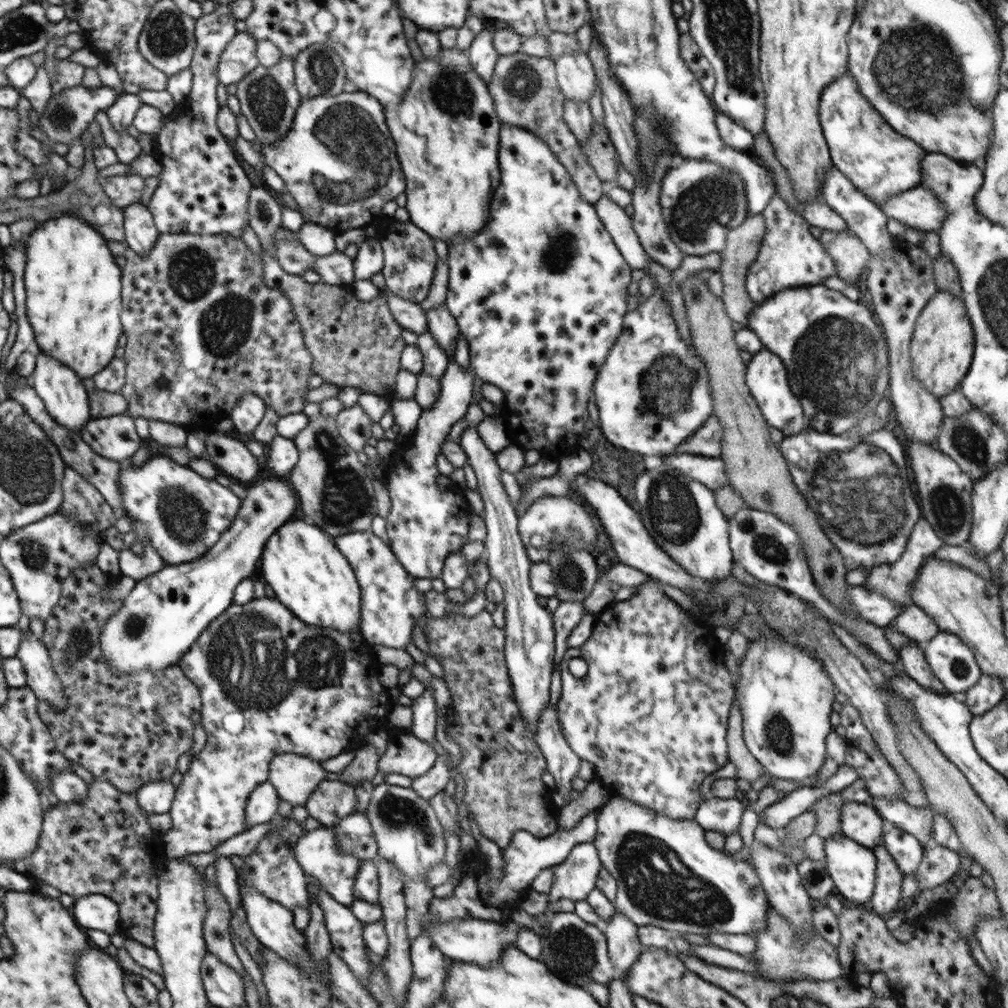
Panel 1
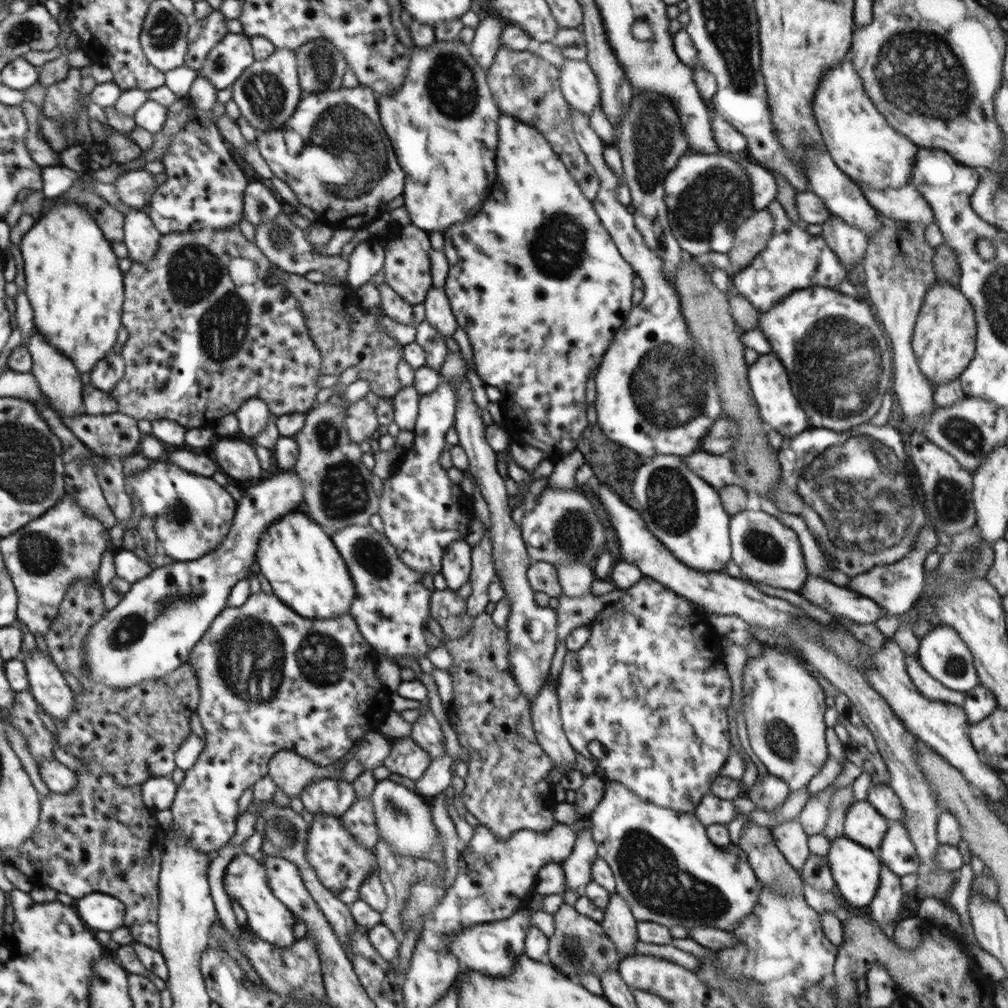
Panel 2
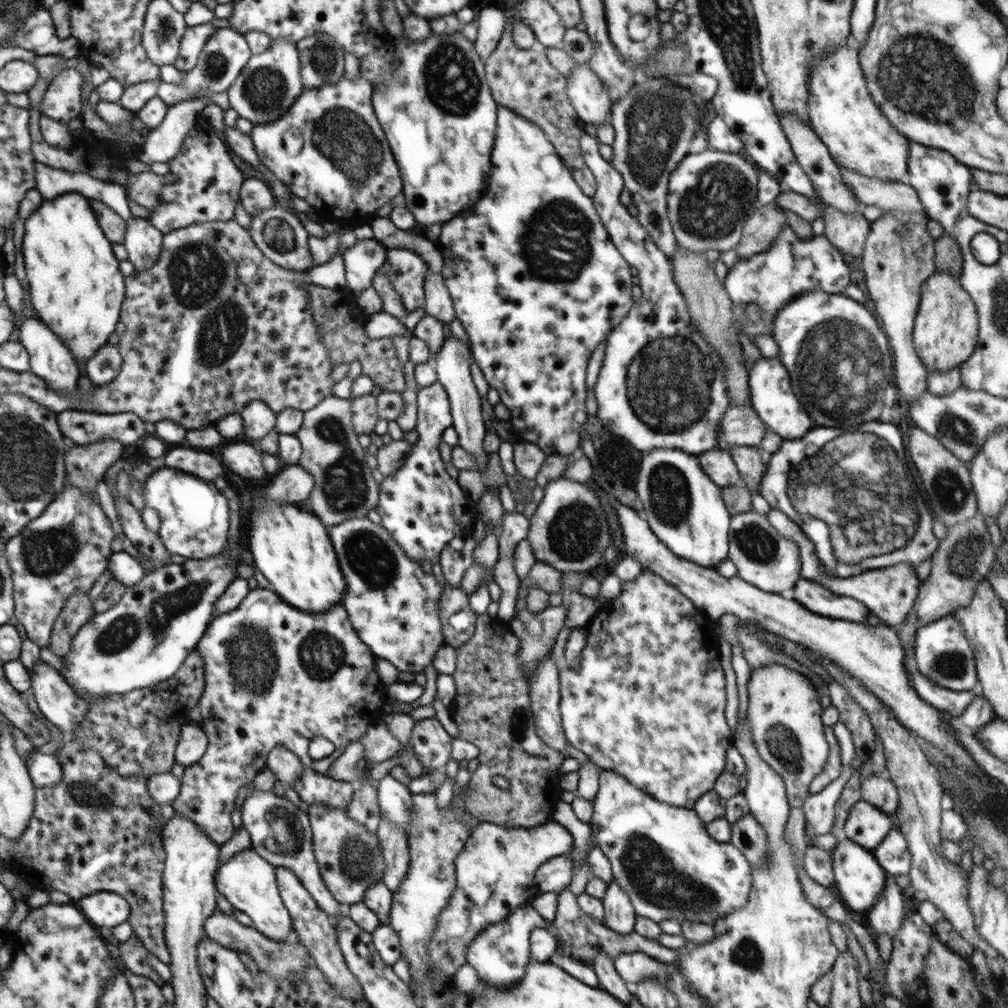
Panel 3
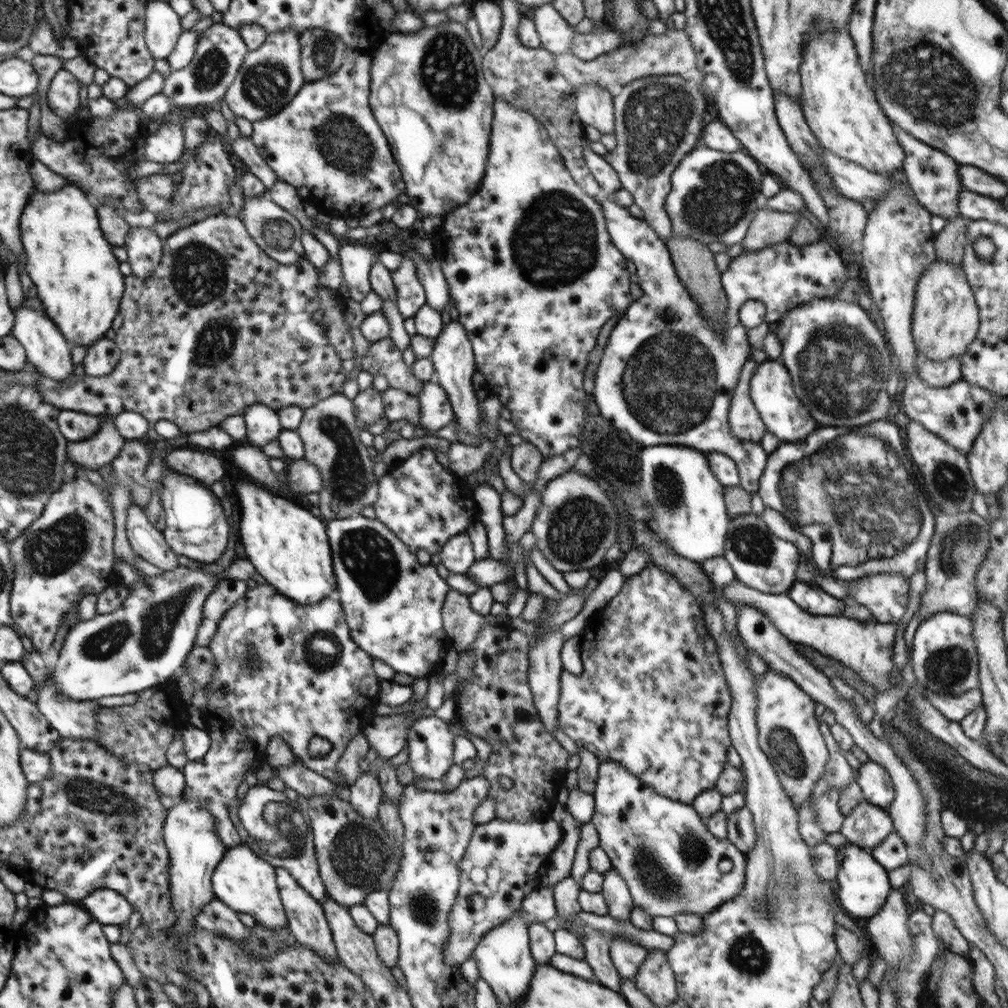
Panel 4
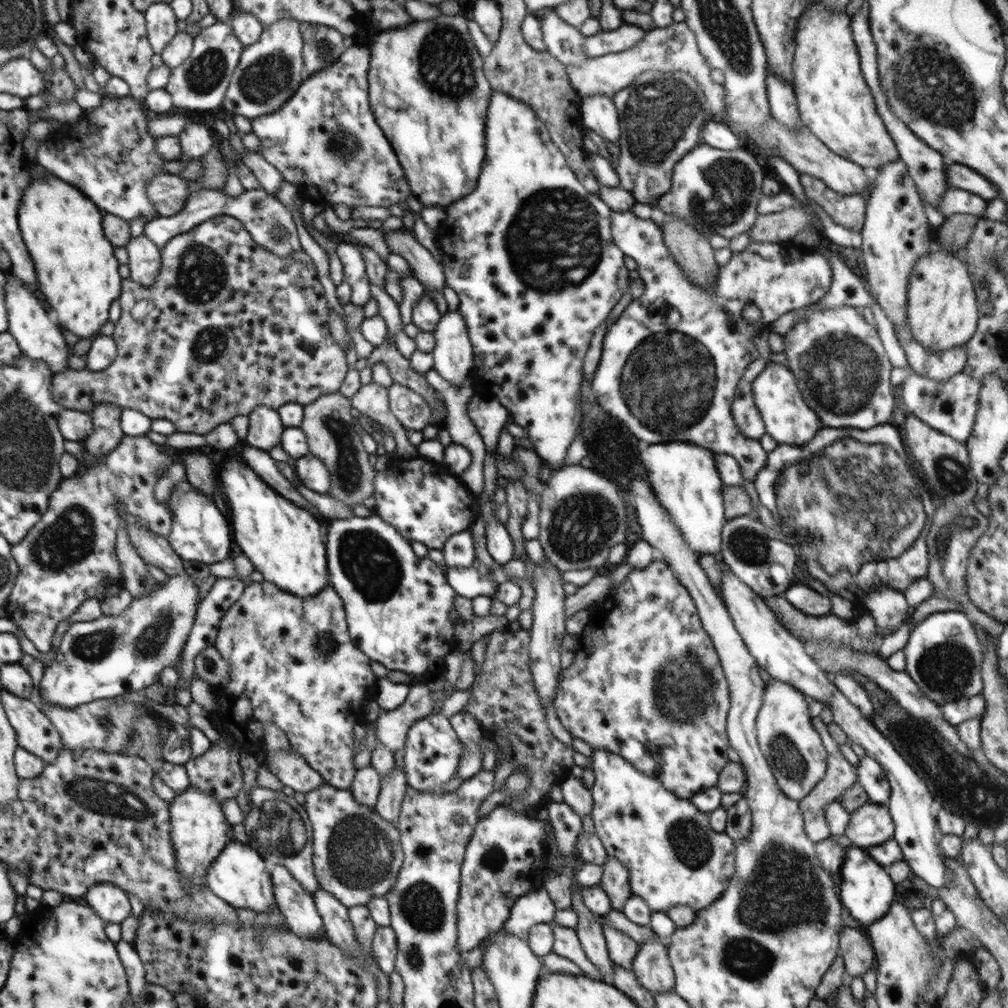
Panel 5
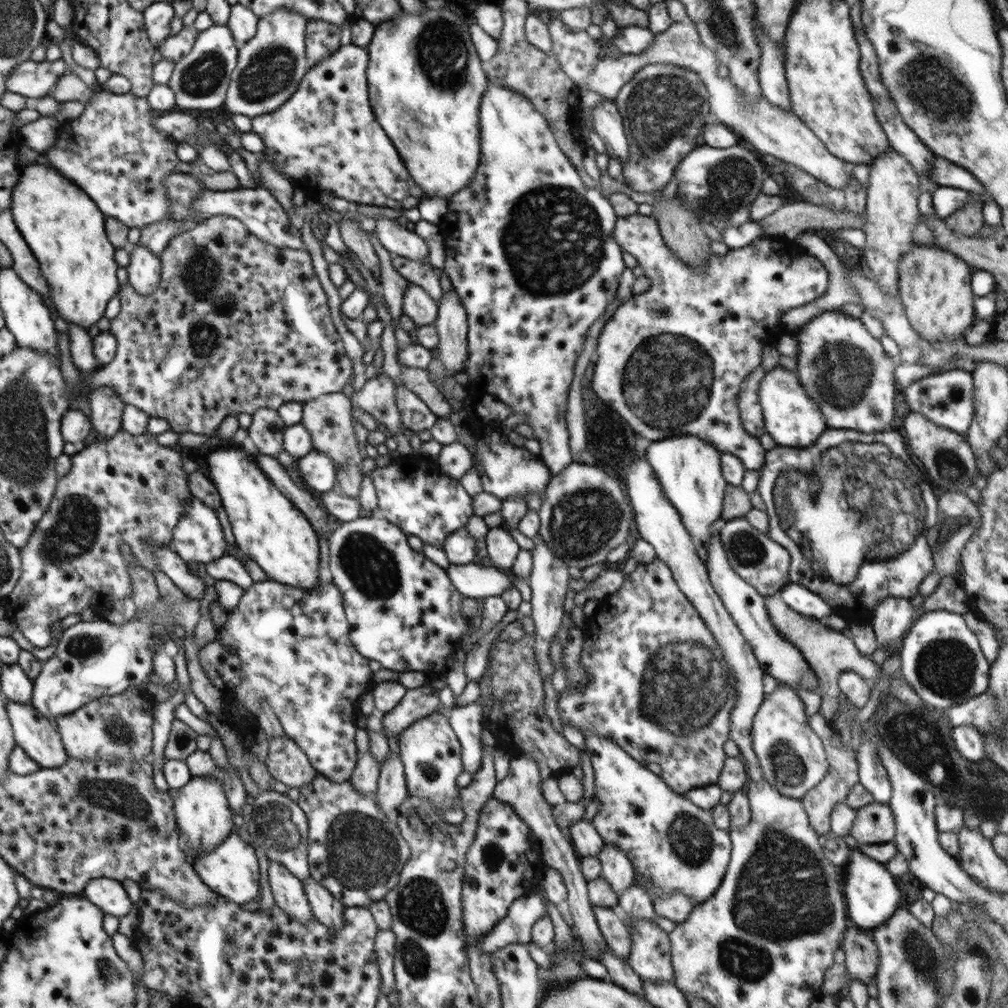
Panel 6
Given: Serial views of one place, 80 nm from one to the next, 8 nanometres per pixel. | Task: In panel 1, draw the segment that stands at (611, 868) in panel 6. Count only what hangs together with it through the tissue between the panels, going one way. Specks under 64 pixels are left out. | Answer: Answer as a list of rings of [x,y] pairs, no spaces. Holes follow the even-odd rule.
[[[615,908],[612,921],[602,925],[602,931],[607,941],[608,955],[614,965],[615,978],[624,981],[632,963],[645,950],[638,937],[638,927]]]

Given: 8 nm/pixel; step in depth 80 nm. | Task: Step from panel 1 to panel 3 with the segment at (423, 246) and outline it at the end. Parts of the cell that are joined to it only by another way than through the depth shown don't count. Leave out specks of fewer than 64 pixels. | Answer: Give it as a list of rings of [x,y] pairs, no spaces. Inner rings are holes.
[[[391,248],[387,253],[387,261],[390,271],[387,272],[389,281],[393,284],[394,290],[400,295],[402,304],[406,307],[408,314],[417,308],[422,308],[425,303],[425,278],[429,265],[422,260],[422,257],[412,250],[406,248]]]

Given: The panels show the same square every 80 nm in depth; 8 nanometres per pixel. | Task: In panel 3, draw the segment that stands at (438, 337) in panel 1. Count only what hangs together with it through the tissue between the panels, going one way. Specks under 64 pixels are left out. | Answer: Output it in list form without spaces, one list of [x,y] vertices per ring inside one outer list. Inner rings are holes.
[[[427,270],[425,278],[425,303],[423,308],[430,316],[449,326],[455,318],[455,308],[441,274]]]

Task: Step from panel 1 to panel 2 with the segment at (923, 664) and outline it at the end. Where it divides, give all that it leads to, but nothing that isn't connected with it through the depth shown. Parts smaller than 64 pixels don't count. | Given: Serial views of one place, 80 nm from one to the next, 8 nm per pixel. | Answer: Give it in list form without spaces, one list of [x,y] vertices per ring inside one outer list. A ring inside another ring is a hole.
[[[917,654],[912,655],[914,660],[907,664],[907,673],[916,685],[916,688],[930,700],[944,701],[945,703],[954,703],[962,707],[965,701],[965,693],[946,688],[939,680],[932,678],[926,669],[921,665]]]

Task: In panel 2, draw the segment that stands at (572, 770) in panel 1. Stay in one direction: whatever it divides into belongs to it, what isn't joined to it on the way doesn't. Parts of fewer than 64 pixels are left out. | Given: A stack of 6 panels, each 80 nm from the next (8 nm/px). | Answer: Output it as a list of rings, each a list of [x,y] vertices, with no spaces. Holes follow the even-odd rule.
[[[549,676],[532,702],[531,719],[538,744],[550,757],[553,766],[571,768],[576,762],[576,752],[564,733],[557,692]]]

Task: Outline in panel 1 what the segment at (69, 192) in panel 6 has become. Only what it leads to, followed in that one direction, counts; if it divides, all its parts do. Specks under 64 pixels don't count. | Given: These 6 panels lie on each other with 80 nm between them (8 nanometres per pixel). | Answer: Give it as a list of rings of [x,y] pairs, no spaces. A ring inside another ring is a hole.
[[[76,214],[38,224],[26,242],[26,314],[35,334],[33,347],[68,364],[83,379],[109,365],[122,334],[122,278],[112,254],[100,231]]]

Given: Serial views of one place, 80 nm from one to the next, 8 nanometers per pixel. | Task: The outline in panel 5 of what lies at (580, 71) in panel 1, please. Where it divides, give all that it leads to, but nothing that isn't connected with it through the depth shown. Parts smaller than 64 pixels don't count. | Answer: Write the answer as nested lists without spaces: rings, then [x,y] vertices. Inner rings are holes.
[[[605,94],[585,95],[580,106],[580,113],[586,129],[593,130],[605,140],[619,146],[621,140],[620,121],[618,110],[613,100]]]

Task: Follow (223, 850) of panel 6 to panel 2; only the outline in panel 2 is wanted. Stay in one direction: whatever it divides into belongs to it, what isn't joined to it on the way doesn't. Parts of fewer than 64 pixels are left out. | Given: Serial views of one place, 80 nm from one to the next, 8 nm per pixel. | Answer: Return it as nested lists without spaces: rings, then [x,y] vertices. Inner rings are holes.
[[[240,852],[226,867],[223,882],[228,896],[234,897],[246,911],[248,930],[258,939],[276,946],[278,950],[290,950],[290,946],[297,942],[293,930],[297,920],[293,912],[273,895],[263,863],[260,863],[256,856]]]

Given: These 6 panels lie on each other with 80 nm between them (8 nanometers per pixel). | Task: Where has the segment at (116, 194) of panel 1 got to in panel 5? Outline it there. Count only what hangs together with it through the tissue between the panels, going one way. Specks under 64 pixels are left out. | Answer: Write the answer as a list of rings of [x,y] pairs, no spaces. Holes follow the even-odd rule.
[[[171,173],[150,179],[148,195],[156,205],[158,216],[174,216],[183,209],[189,196],[189,182]]]

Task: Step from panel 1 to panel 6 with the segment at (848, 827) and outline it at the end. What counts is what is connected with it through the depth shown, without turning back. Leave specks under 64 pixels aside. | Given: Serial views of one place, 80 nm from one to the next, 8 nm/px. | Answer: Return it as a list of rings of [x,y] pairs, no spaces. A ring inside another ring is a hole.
[[[874,802],[856,811],[851,828],[855,843],[877,845],[894,840],[895,818],[888,804]]]

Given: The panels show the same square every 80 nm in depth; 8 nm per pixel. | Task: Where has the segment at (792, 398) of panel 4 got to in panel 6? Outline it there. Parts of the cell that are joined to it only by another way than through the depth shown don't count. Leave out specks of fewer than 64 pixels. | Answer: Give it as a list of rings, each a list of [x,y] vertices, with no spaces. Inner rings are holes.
[[[780,364],[765,372],[765,377],[758,385],[758,398],[765,420],[765,432],[775,440],[777,446],[808,448],[808,446],[814,446],[818,442],[818,437],[828,429],[823,414],[816,403],[806,394],[797,373],[786,370]]]

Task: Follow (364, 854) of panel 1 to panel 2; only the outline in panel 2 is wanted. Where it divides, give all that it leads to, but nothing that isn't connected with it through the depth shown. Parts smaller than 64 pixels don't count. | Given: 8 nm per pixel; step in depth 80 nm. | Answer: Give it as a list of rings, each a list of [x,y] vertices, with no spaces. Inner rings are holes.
[[[369,798],[357,799],[341,816],[341,823],[348,832],[351,832],[355,840],[375,853],[375,846],[380,838]]]

